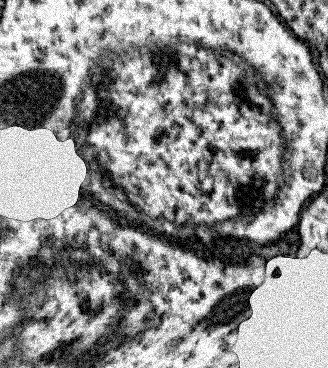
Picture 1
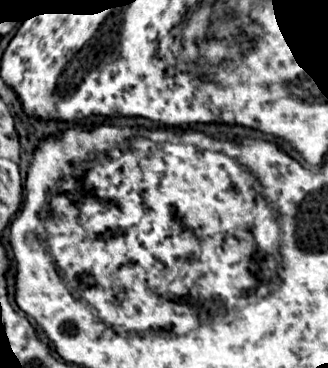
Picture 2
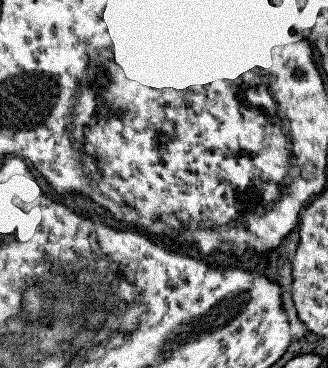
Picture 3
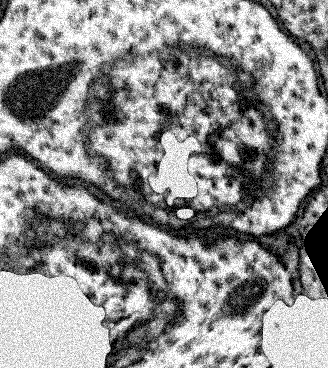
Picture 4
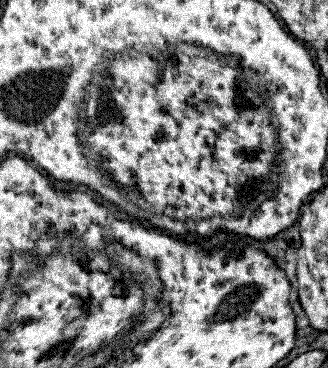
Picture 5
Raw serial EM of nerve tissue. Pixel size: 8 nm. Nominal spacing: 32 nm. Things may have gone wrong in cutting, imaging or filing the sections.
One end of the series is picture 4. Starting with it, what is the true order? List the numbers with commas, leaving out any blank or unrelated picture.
4, 5, 1, 3, 2

